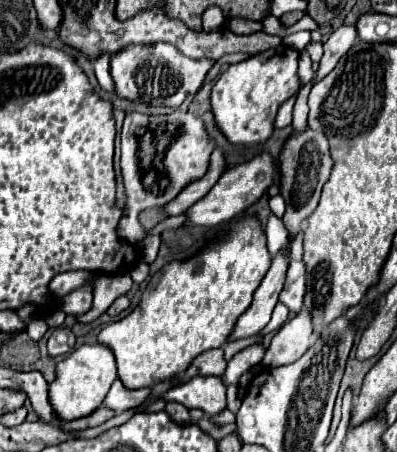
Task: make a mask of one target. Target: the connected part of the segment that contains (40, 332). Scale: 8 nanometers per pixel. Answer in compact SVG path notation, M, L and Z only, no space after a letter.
M36 318L36 320L28 324L26 334L30 336L30 340L40 340L46 334L47 330L47 324L41 318Z

